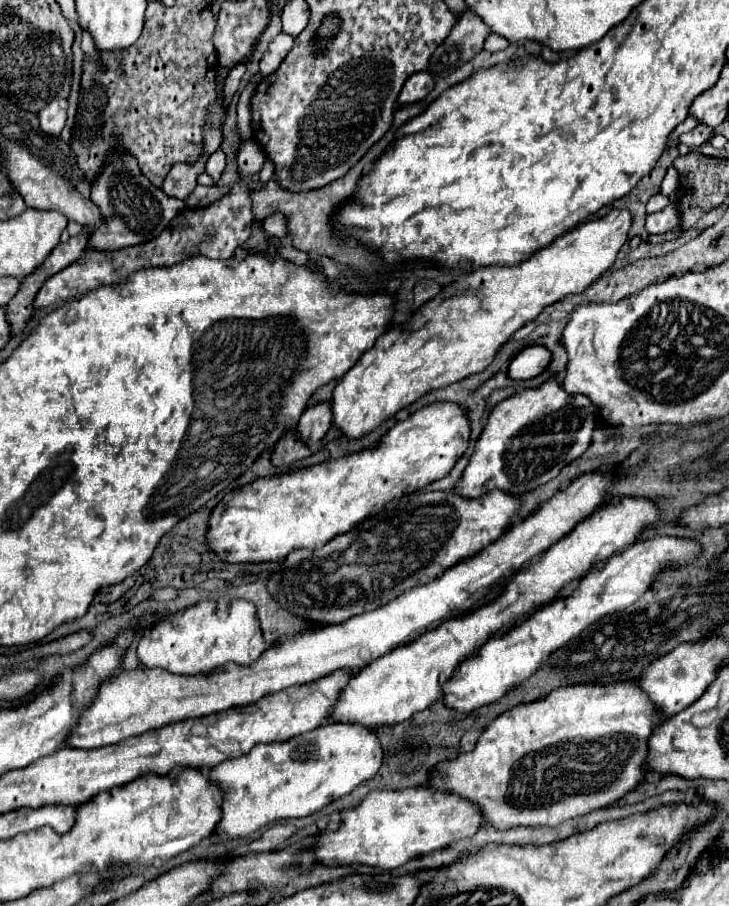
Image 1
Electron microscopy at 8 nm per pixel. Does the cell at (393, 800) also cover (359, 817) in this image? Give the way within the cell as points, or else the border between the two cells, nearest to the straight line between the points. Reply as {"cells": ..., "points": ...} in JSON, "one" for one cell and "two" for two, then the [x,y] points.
{"cells":"one","points":[[377,812]]}

